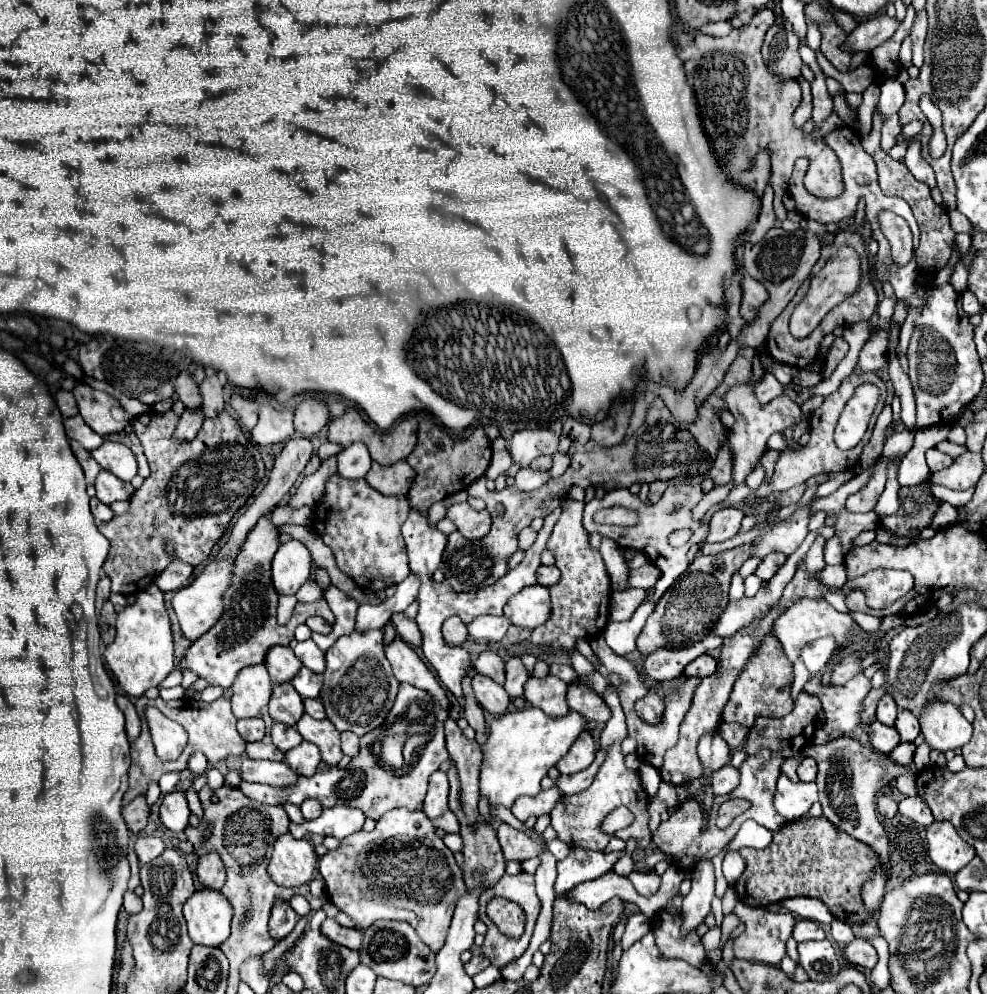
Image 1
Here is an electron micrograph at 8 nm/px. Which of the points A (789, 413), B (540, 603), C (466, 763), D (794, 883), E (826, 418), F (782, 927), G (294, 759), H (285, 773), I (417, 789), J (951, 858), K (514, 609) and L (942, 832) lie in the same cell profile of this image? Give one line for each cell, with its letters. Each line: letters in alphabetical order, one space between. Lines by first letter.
A
B K
C
D
E
F
G
H
I
J L

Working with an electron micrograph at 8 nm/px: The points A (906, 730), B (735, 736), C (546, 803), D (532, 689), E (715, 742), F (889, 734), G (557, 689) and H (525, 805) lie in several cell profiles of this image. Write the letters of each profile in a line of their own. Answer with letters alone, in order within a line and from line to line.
A
B
C H
D G
E
F

